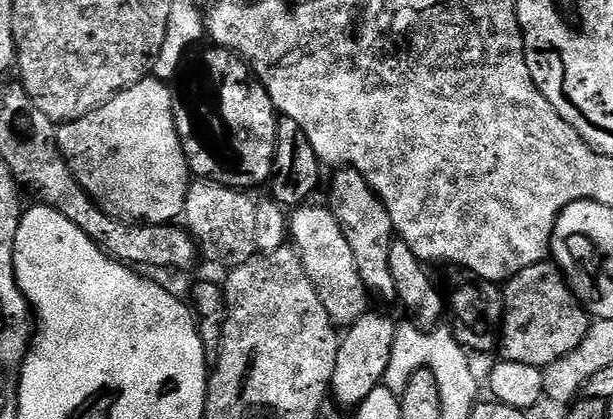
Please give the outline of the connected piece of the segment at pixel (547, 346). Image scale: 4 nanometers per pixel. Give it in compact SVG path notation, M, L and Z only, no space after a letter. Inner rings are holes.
M554 261L538 262L513 276L502 287L503 324L501 327L502 361L527 364L538 370L561 360L585 340L593 318L576 298L562 270Z

